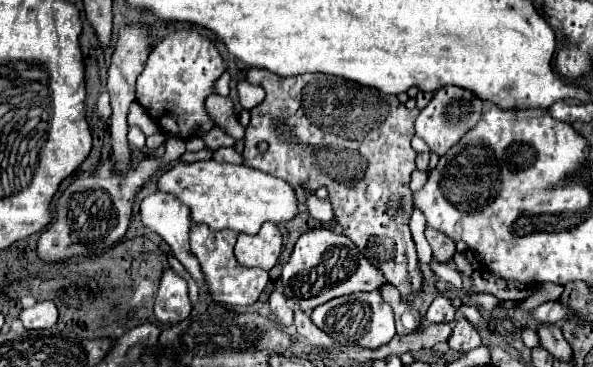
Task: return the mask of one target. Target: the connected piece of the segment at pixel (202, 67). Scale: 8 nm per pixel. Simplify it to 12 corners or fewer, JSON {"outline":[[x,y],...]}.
{"outline":[[196,30],[150,52],[136,102],[162,132],[214,128],[204,100],[228,66]]}

